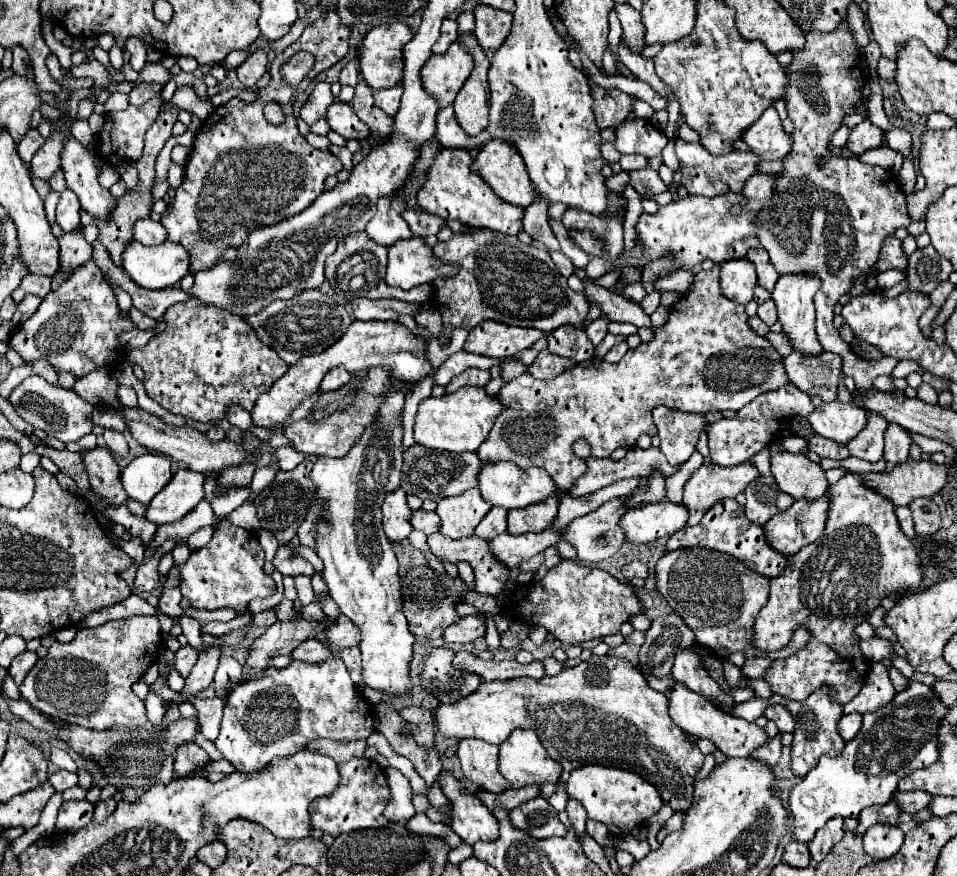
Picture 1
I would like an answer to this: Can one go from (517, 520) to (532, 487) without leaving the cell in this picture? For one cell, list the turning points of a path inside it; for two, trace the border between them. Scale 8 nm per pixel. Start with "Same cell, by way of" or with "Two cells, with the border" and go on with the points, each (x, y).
Two cells, with the border (508, 510), (538, 505), (542, 502), (549, 500), (551, 497), (558, 497), (560, 500)

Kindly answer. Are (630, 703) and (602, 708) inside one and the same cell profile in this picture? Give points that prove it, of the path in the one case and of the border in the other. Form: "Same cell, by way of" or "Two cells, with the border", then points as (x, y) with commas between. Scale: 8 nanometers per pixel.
Same cell, by way of (616, 706)

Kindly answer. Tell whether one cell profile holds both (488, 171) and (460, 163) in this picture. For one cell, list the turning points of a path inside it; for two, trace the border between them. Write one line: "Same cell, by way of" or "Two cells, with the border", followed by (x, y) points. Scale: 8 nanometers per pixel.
Two cells, with the border (473, 160), (470, 166), (472, 172), (478, 174), (485, 182), (485, 185), (488, 185), (489, 189), (492, 189), (498, 198), (511, 204)

